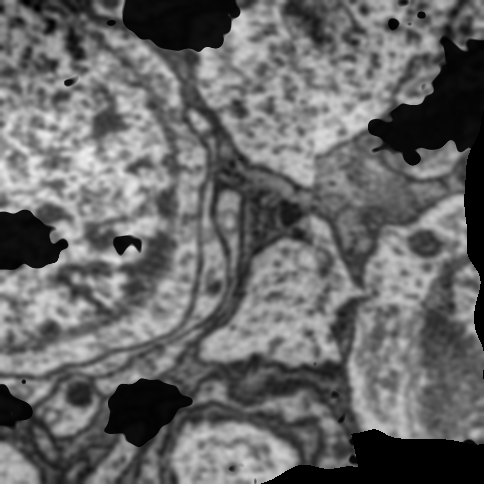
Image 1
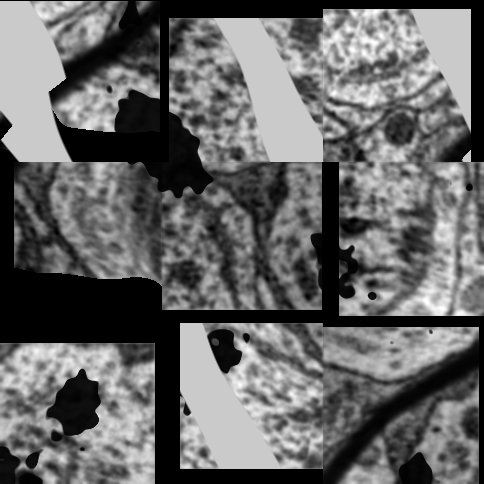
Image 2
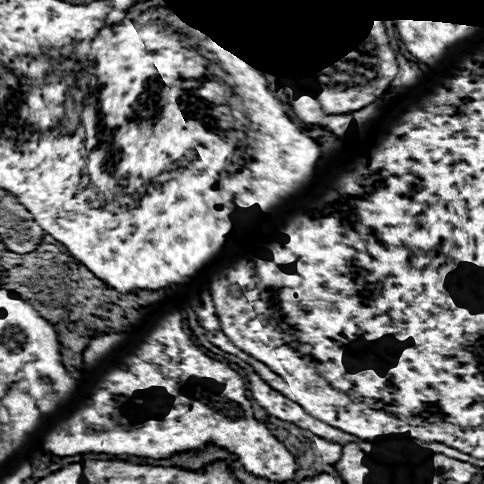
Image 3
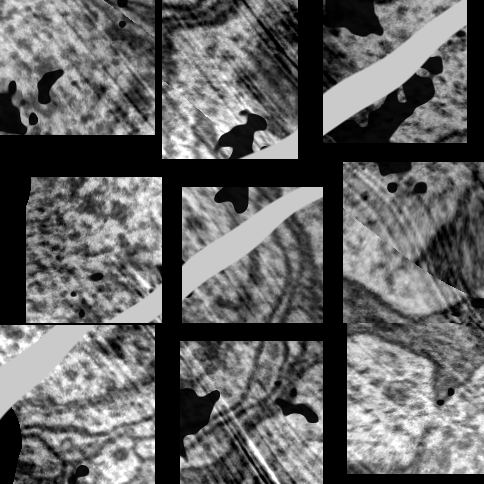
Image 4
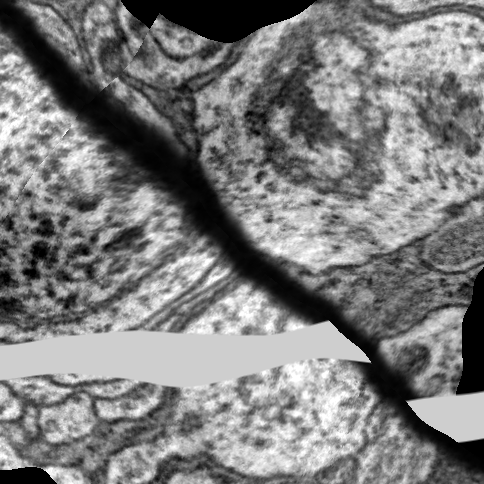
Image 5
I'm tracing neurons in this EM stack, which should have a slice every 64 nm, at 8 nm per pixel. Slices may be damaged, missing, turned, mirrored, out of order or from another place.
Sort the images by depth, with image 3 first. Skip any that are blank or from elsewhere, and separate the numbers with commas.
3, 5, 4, 1, 2

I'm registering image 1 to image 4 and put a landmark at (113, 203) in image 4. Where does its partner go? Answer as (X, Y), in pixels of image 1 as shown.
(44, 161)

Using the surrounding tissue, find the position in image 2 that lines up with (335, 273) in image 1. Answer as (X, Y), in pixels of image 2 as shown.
(382, 466)

